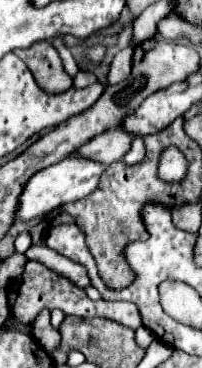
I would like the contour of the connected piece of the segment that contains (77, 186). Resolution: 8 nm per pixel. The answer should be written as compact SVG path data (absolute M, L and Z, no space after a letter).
M67 157L67 159L43 169L43 171L35 173L35 177L31 177L25 191L19 197L17 221L29 221L35 217L43 217L57 207L63 207L71 201L77 201L77 199L91 195L97 189L99 177L103 175L103 171L105 171L105 165L99 161L91 161L85 157Z

